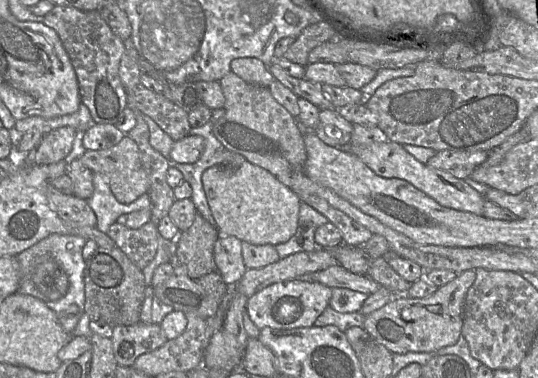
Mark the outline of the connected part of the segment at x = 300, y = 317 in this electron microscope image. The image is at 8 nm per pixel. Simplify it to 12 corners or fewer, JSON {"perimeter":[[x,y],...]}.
{"perimeter":[[299,279],[247,300],[261,330],[312,327],[332,289]]}

